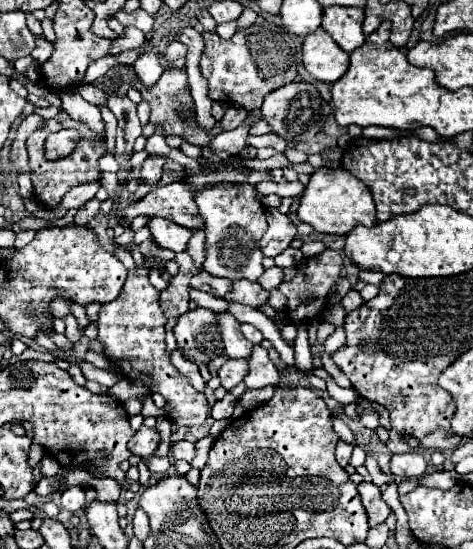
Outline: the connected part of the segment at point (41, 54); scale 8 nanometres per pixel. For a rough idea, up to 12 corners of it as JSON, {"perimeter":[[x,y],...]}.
{"perimeter":[[37,36],[31,56],[41,64],[51,56],[54,46],[47,38]]}

